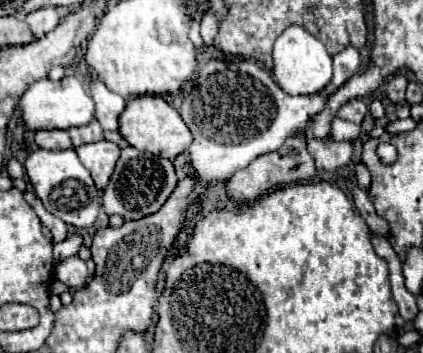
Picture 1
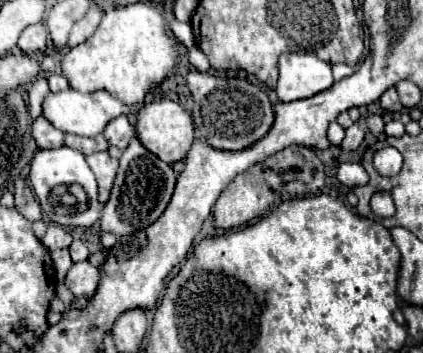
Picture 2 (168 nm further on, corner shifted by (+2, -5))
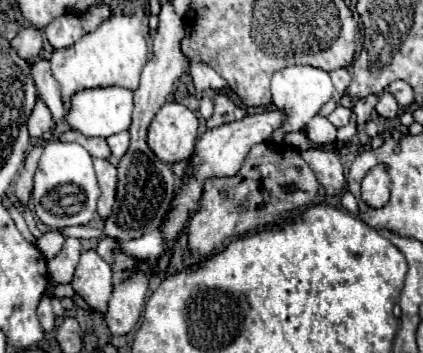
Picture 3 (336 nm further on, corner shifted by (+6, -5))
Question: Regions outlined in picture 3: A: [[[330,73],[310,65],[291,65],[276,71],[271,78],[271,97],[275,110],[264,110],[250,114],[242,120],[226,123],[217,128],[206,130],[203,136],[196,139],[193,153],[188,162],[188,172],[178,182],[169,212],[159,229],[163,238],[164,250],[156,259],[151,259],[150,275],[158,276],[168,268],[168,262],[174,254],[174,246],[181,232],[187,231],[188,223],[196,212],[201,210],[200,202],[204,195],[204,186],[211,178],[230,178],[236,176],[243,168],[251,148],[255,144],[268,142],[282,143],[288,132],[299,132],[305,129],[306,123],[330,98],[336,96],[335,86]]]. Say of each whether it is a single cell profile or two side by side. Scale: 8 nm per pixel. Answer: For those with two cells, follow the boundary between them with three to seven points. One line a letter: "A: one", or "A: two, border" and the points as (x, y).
A: two, border (276, 108), (281, 108), (286, 113), (286, 121), (271, 137), (273, 140)

